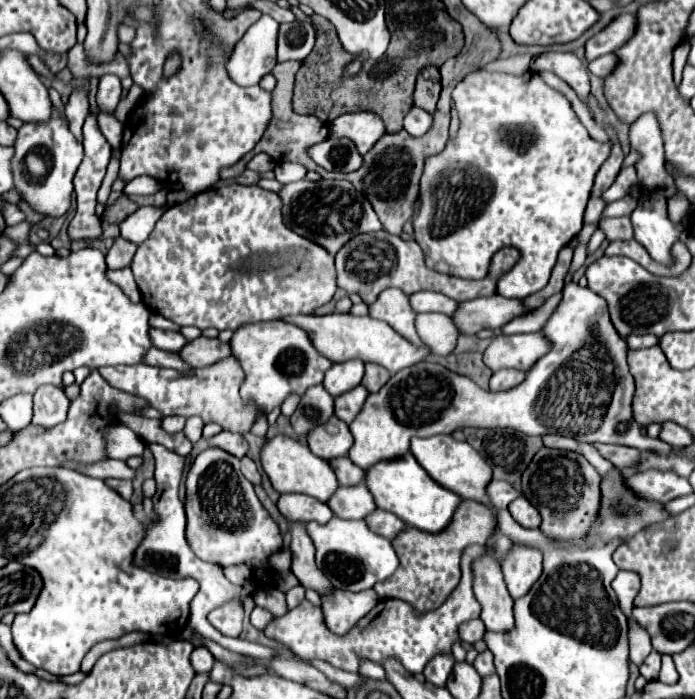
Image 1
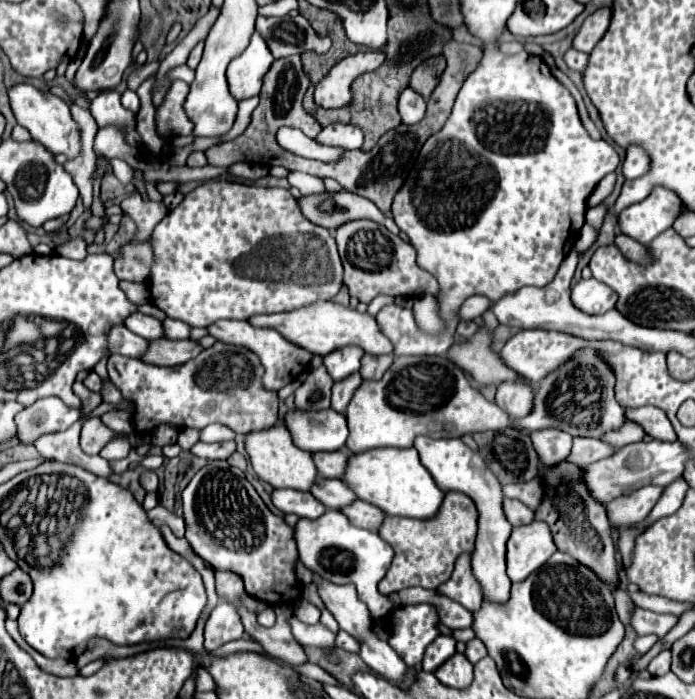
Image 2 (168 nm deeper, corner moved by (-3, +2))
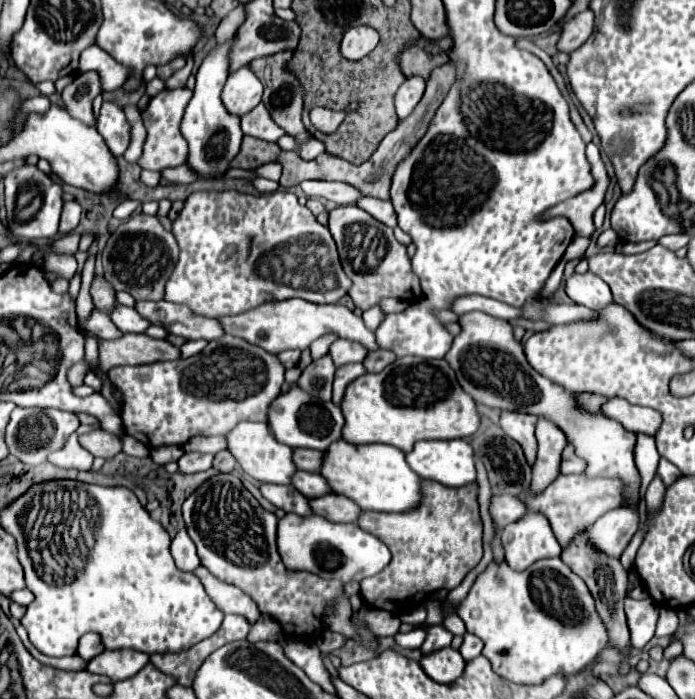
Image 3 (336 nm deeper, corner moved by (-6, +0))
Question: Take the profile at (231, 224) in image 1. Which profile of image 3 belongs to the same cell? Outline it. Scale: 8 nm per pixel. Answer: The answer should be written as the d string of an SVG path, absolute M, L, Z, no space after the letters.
M278 189L258 197L236 191L192 193L178 219L172 223L172 233L180 245L180 259L166 283L164 299L188 305L196 315L238 315L266 301L292 297L300 297L310 303L338 303L352 287L352 281L342 271L336 243L328 227L320 225L312 211L302 207L290 191Z

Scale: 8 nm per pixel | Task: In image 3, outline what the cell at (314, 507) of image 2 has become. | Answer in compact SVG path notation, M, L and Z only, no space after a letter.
M262 483L260 493L264 495L264 499L268 499L278 509L284 509L286 513L296 513L296 515L308 515L310 513L308 499L288 485Z

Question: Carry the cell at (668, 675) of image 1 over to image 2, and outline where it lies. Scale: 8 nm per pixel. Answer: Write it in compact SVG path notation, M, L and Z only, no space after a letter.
M669 649L661 651L661 653L649 663L647 669L649 669L651 675L665 675L665 673L671 669L671 651L669 651Z

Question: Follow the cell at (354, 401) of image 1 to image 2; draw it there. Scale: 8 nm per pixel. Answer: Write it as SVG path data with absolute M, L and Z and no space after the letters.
M355 373L355 377L347 377L347 381L337 381L333 385L333 399L331 399L331 407L339 413L345 413L349 401L353 399L355 391L359 389L359 385L363 383L361 375Z

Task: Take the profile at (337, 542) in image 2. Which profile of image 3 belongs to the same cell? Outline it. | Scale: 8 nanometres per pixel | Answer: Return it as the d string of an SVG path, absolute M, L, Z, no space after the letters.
M286 513L278 521L276 541L286 569L310 571L324 579L340 579L342 583L372 577L390 563L390 551L380 539L362 531L356 523L332 523L328 519L320 519L318 515L300 517L294 513Z

